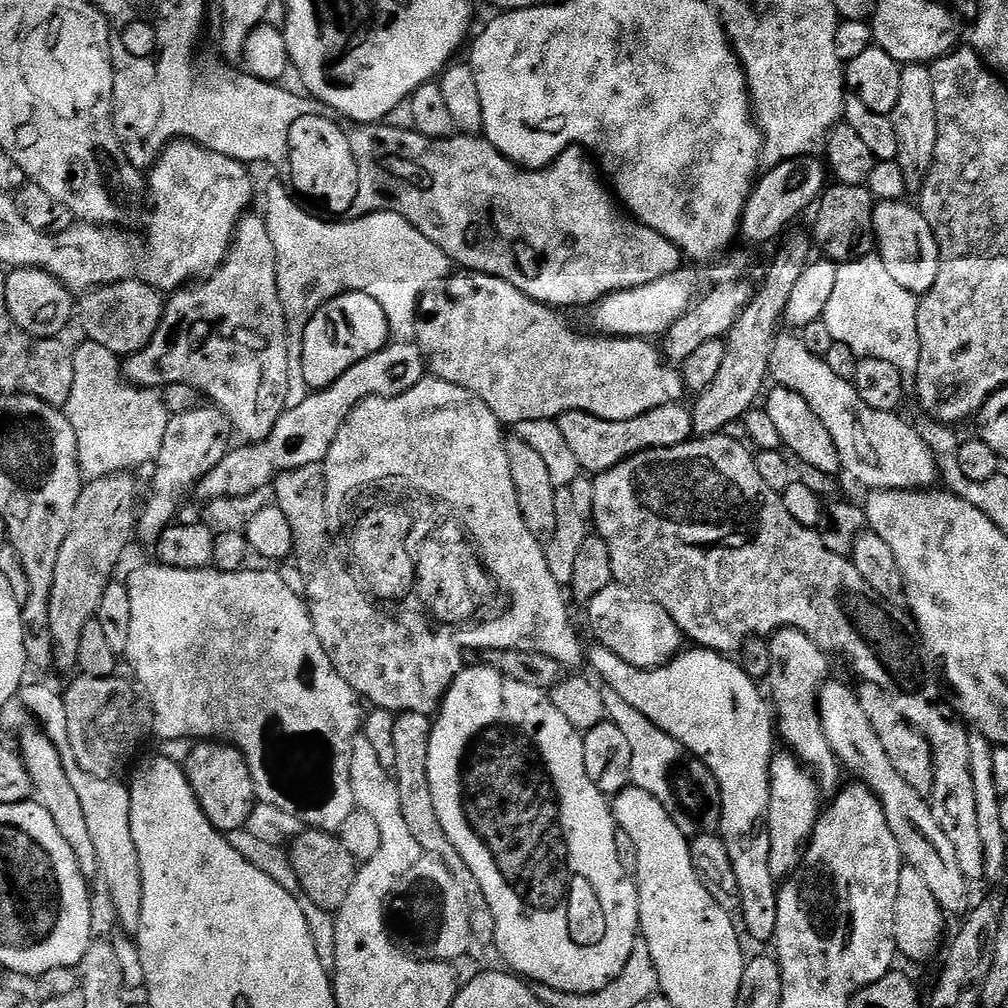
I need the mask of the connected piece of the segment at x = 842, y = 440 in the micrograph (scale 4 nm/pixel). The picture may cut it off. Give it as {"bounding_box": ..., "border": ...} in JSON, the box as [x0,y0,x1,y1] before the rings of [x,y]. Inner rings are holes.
{"bounding_box":[768,334,938,490],"border":[[[780,334],[770,357],[768,374],[773,385],[794,390],[810,402],[810,410],[822,418],[834,446],[838,446],[840,467],[868,490],[911,488],[928,490],[938,480],[936,457],[926,446],[923,435],[916,432],[896,412],[870,410],[858,395],[851,380],[843,380],[830,370],[825,357],[810,354],[799,335]]]}

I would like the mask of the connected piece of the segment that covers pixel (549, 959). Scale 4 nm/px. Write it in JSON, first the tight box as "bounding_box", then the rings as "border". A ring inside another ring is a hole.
{"bounding_box":[428,666,640,994],"border":[[[481,666],[481,668],[465,667],[458,678],[444,695],[444,702],[439,712],[435,713],[430,734],[430,750],[428,751],[428,777],[431,793],[434,794],[435,809],[438,820],[446,830],[446,836],[462,854],[466,866],[474,878],[478,878],[478,886],[482,886],[482,894],[486,894],[486,902],[490,902],[490,910],[494,913],[494,948],[500,951],[507,967],[515,975],[532,984],[545,984],[554,990],[562,990],[566,994],[594,994],[606,986],[610,986],[622,974],[626,962],[630,962],[630,954],[634,950],[640,936],[640,899],[633,877],[622,870],[622,862],[618,862],[618,846],[616,845],[616,817],[612,815],[609,797],[603,796],[590,782],[590,774],[586,774],[586,758],[582,758],[584,738],[582,733],[574,730],[566,717],[554,706],[551,695],[545,689],[526,686],[526,682],[514,682],[506,674],[498,670]]]}

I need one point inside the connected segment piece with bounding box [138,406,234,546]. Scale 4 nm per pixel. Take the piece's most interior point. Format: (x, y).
(195, 441)

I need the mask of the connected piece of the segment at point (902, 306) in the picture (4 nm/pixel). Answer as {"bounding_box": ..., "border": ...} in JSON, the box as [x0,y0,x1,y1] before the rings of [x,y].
{"bounding_box":[822,255,920,378],"border":[[[879,255],[863,256],[838,267],[838,278],[822,319],[838,343],[845,343],[859,358],[882,358],[898,366],[905,378],[915,377],[920,357],[919,299],[886,271]]]}

